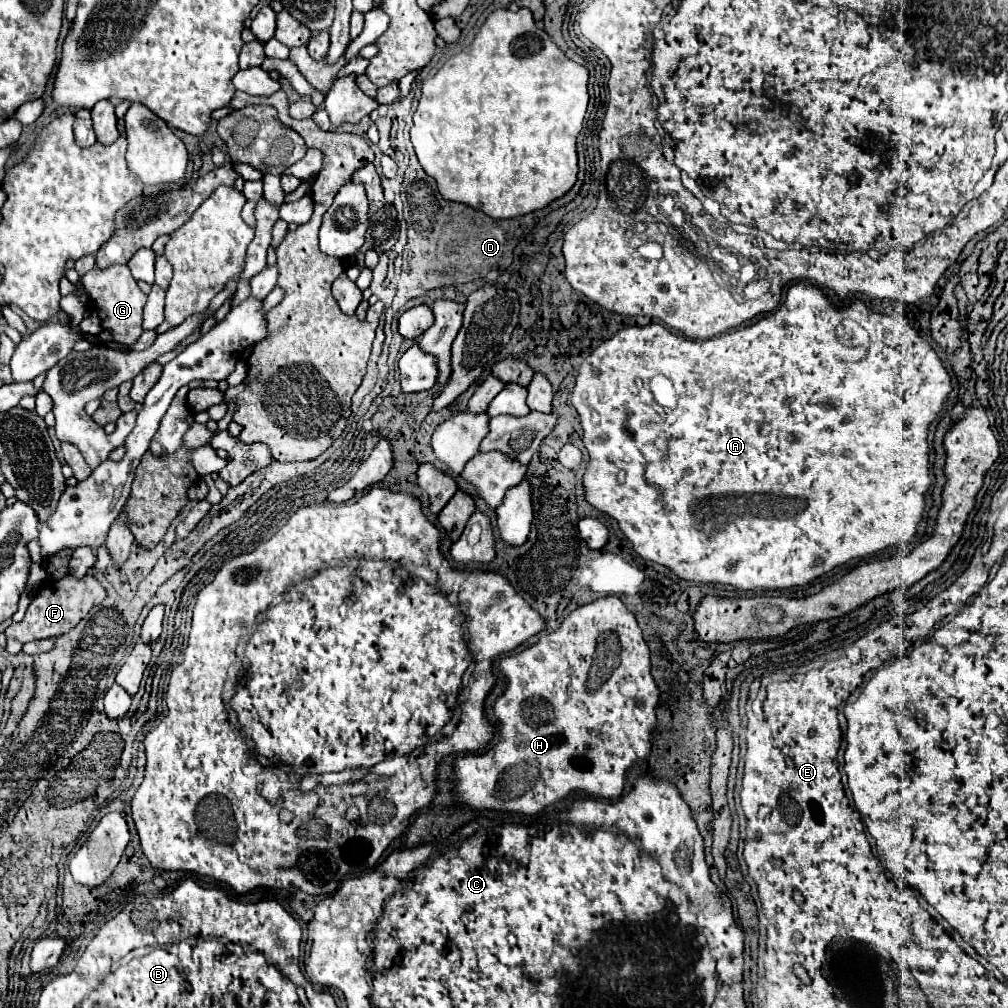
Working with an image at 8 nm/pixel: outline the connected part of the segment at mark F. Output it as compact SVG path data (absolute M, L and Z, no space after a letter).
M73 574L63 576L61 580L55 582L45 582L35 594L33 600L25 612L25 618L21 622L13 622L7 630L7 652L17 654L25 642L31 640L41 640L41 638L51 638L51 636L61 636L67 634L71 628L79 624L79 620L97 604L105 600L105 588L99 584L99 580L91 574L83 576L81 580L75 578Z

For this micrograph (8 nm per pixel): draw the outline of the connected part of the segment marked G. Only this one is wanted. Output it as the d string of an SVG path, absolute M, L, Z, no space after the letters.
M111 266L105 270L89 270L81 278L85 290L89 290L91 298L95 300L97 312L101 316L103 328L109 330L119 344L135 344L137 338L143 334L143 306L147 302L147 296L139 290L135 278L131 276L127 266Z

